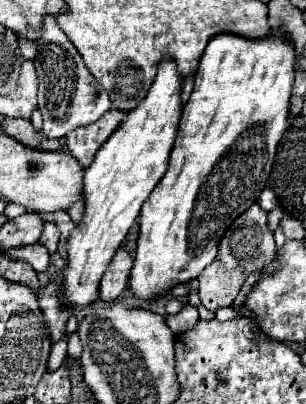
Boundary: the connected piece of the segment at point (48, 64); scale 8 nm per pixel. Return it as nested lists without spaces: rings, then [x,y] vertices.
[[[45,17],[43,35],[37,41],[35,67],[39,77],[39,111],[43,113],[43,135],[47,139],[61,139],[71,129],[91,125],[111,109],[109,93],[89,73],[75,45],[61,31],[55,17]]]

